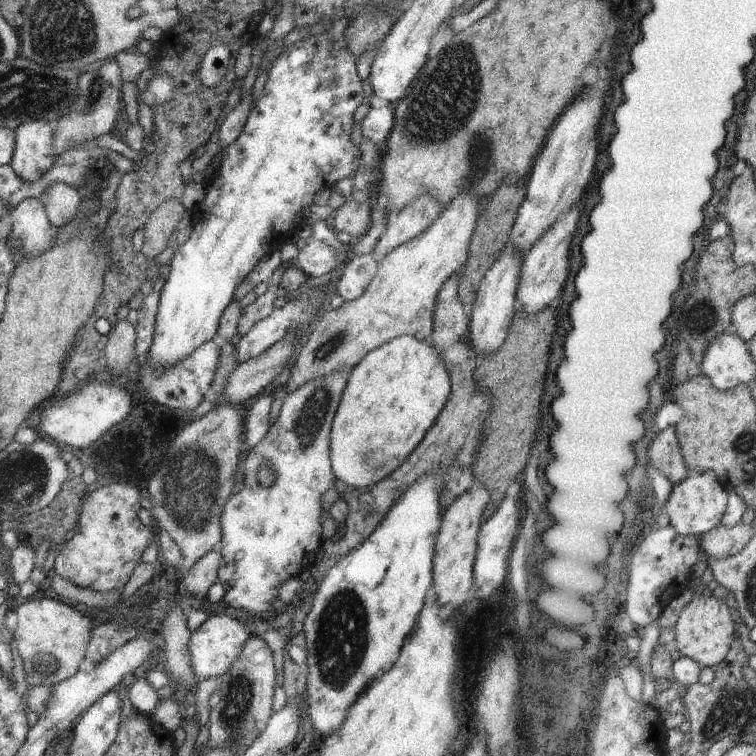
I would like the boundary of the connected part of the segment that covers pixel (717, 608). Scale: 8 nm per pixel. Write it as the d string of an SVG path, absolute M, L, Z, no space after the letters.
M695 596L683 609L675 624L675 640L672 648L678 649L682 657L692 658L703 669L718 664L730 650L732 641L736 638L735 623L730 617L730 608L725 600L712 596Z

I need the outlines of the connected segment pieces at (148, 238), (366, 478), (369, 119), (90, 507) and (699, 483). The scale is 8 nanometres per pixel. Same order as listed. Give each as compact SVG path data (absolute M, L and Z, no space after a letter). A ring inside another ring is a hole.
M168 199L153 210L144 224L145 239L141 249L144 260L155 259L165 252L185 211L178 199Z
M402 335L370 351L348 374L331 424L329 455L335 478L354 490L384 481L414 452L448 400L448 371L432 344Z
M392 106L380 109L370 109L369 113L361 117L360 132L363 140L370 140L380 147L378 152L384 150L383 145L388 133L392 130L394 115Z
M113 483L90 493L83 502L77 532L71 535L68 542L58 550L51 574L57 574L83 589L99 593L122 592L134 568L140 564L142 552L150 546L153 536L156 536L153 534L155 529L152 526L146 526L138 519L138 510L143 505L146 504L134 483Z
M712 471L690 473L682 482L676 483L665 502L668 522L679 535L700 538L720 525L727 507L729 492L724 488Z

